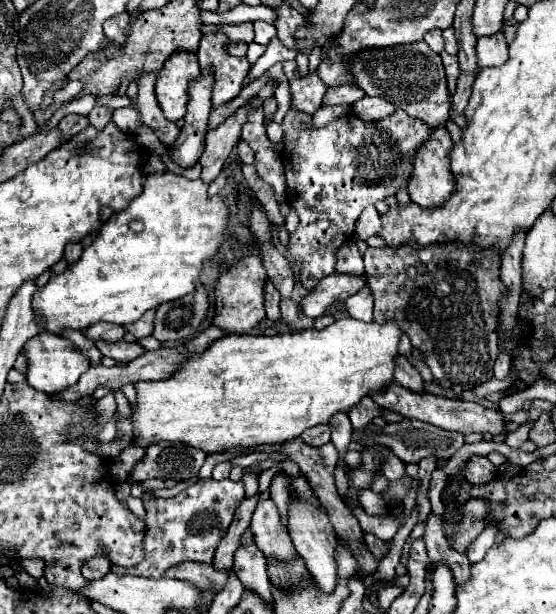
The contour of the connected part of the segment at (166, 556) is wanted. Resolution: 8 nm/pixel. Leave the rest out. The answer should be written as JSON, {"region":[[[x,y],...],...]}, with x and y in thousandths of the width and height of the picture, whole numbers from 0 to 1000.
{"region":[[[435,779],[417,785],[417,782],[356,782],[353,788],[338,792],[331,801],[324,801],[313,811],[281,811],[277,805],[263,801],[255,808],[255,818],[263,824],[263,876],[259,876],[259,912],[245,919],[241,925],[216,925],[201,922],[201,932],[209,935],[237,935],[237,938],[259,938],[259,941],[291,941],[295,932],[320,915],[371,915],[378,919],[388,899],[388,889],[396,886],[396,876],[403,873],[403,863],[410,863],[410,850],[417,850],[417,837],[424,834],[424,824],[439,814],[439,785]]]}

